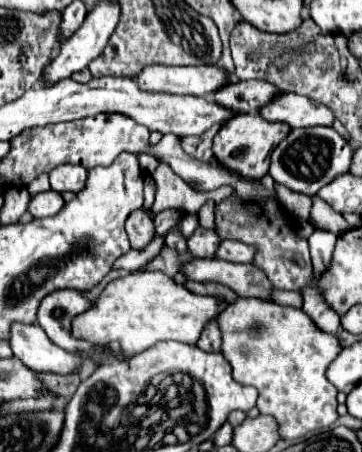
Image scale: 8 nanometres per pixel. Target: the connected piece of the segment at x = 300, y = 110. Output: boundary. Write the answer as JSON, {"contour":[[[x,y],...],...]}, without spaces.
{"contour":[[[292,92],[276,96],[268,106],[260,110],[260,116],[268,122],[286,122],[290,128],[332,126],[336,120],[332,110],[324,104]]]}

